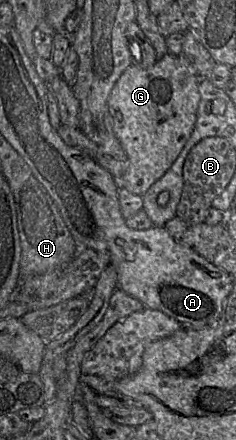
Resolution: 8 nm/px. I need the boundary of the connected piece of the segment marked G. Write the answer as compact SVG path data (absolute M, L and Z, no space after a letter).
M168 53L149 69L128 67L120 76L108 98L108 109L112 117L113 131L127 155L127 167L120 187L133 195L143 196L176 161L190 138L197 120L200 101L198 77L181 55Z

